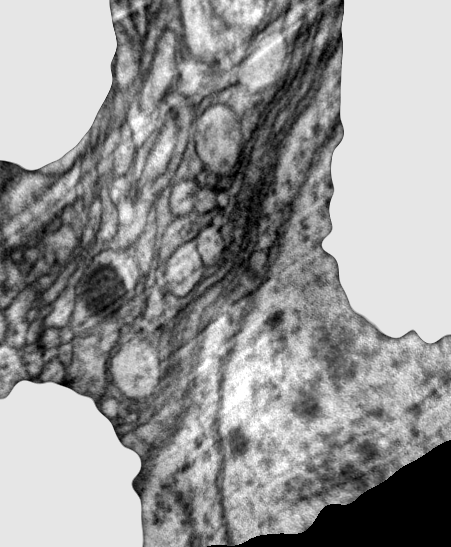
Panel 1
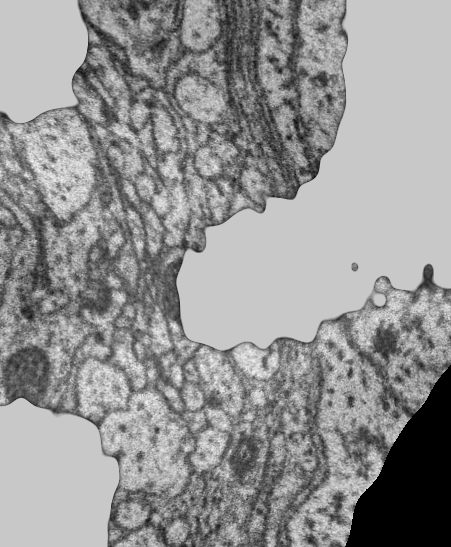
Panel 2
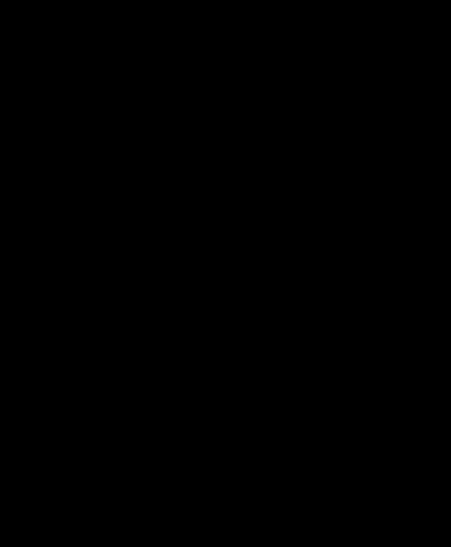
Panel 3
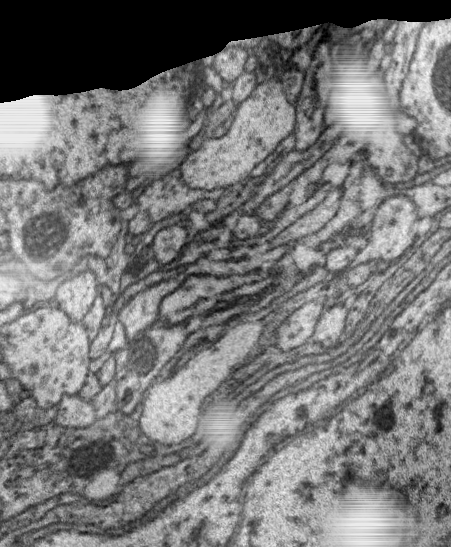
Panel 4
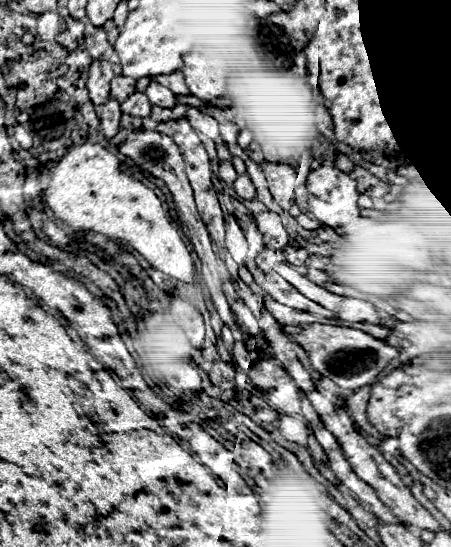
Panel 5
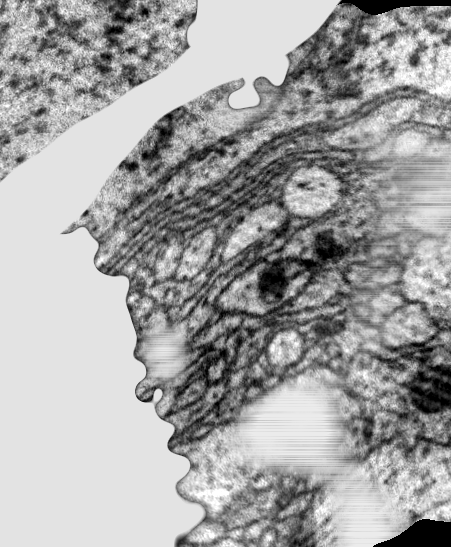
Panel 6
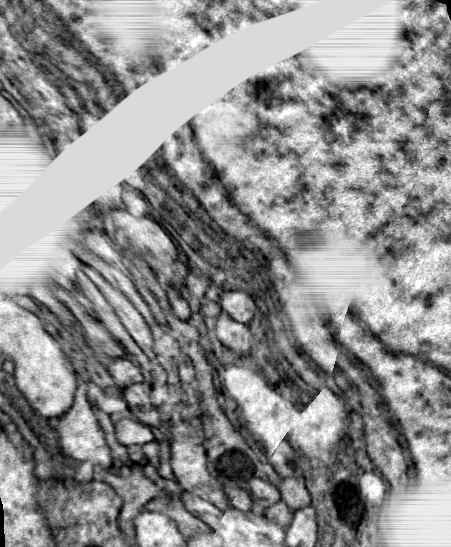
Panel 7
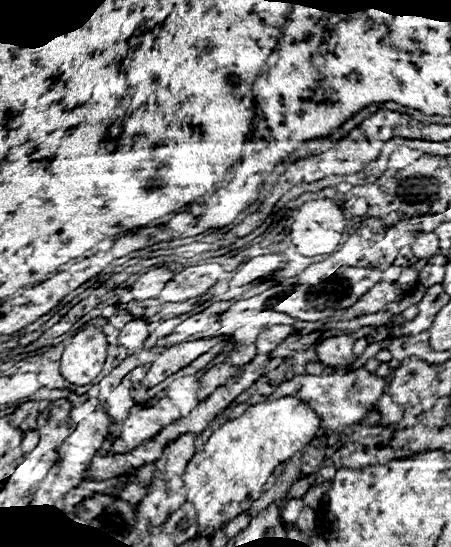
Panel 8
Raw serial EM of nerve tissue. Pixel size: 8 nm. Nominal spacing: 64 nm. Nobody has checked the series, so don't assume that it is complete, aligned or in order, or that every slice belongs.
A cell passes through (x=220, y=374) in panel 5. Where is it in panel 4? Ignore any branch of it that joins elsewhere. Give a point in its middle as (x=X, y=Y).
(x=357, y=275)

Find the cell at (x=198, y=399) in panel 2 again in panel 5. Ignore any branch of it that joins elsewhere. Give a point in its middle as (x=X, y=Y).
(x=138, y=105)

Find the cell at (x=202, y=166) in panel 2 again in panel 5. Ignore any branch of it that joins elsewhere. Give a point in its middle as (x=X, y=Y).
(x=240, y=354)

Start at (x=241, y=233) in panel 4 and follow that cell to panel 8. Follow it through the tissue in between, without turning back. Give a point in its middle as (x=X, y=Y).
(x=239, y=355)

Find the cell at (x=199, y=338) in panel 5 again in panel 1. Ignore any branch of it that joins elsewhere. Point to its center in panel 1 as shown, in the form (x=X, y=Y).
(x=183, y=271)

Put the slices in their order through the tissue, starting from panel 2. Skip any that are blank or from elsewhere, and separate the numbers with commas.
2, 1, 8, 6, 4, 7, 5

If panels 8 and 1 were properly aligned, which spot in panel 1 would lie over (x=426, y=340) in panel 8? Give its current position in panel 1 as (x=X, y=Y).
(x=0, y=302)

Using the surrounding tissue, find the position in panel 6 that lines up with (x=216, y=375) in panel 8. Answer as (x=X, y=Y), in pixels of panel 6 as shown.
(x=193, y=390)

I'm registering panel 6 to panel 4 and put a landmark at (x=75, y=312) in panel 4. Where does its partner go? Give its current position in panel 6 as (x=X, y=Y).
(x=416, y=311)

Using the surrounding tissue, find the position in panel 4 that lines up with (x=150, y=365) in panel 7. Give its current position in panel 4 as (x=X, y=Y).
(x=263, y=243)

